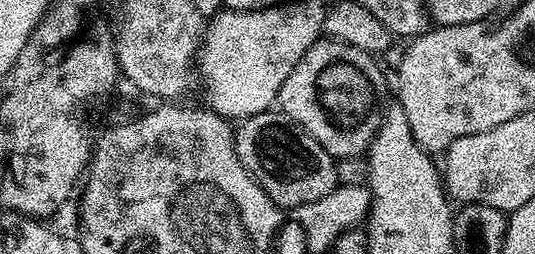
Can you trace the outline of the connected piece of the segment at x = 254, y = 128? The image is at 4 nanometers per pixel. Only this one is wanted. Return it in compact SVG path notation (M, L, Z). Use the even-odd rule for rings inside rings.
M283 112L250 114L235 127L238 160L256 177L265 192L282 208L295 208L322 200L338 185L337 159L327 154L298 123Z

